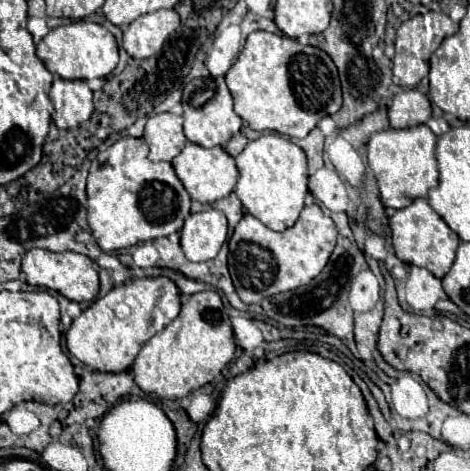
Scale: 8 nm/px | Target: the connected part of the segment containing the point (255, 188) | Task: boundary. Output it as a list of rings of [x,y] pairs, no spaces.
[[[265,132],[259,138],[247,142],[245,150],[235,158],[237,164],[237,184],[235,196],[247,214],[261,220],[269,230],[283,232],[293,226],[303,208],[307,194],[307,158],[305,152],[289,142],[285,136],[275,132]]]

